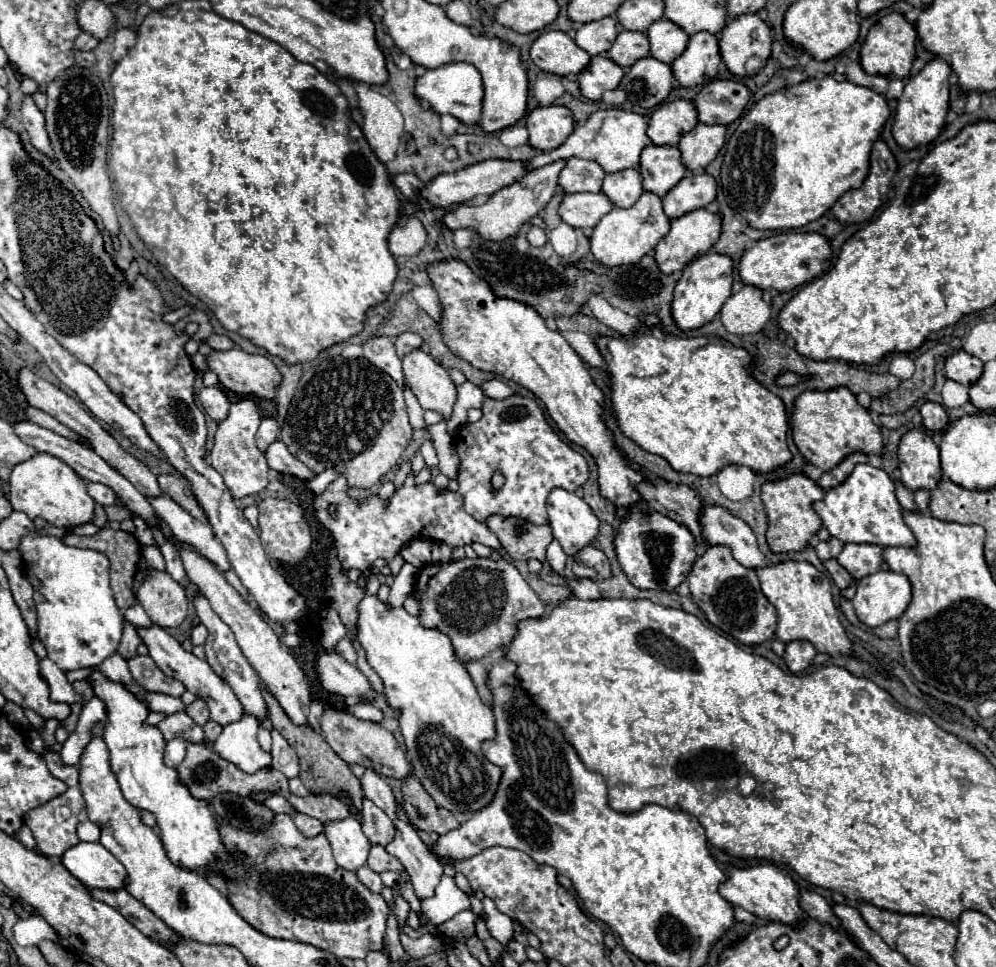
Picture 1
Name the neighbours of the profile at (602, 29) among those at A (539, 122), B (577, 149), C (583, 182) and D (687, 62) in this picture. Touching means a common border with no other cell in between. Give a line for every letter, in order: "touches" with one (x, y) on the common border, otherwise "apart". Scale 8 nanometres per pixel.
A: apart
B: apart
C: apart
D: apart

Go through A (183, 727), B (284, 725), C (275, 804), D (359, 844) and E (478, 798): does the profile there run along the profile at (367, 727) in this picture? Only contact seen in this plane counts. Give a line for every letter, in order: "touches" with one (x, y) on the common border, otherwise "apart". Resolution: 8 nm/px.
A: apart
B: touches (333, 750)
C: apart
D: apart
E: touches (409, 761)

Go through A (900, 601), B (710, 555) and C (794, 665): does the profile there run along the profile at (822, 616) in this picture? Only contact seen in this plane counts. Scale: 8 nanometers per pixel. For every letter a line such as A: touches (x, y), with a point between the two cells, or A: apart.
A: apart
B: touches (768, 600)
C: touches (806, 640)

